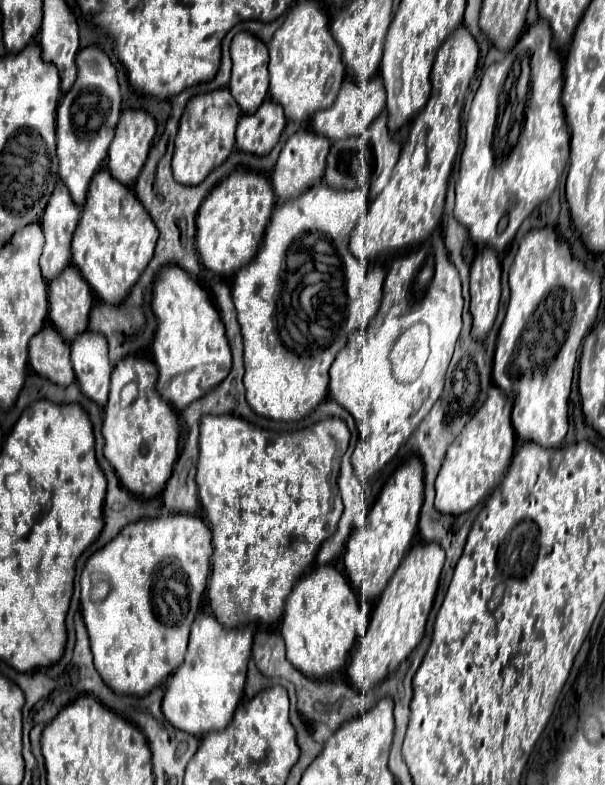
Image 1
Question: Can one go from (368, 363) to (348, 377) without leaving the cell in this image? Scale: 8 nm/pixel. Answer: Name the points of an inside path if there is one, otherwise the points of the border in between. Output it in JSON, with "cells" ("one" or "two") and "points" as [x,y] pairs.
{"cells":"one","points":[[362,376]]}

